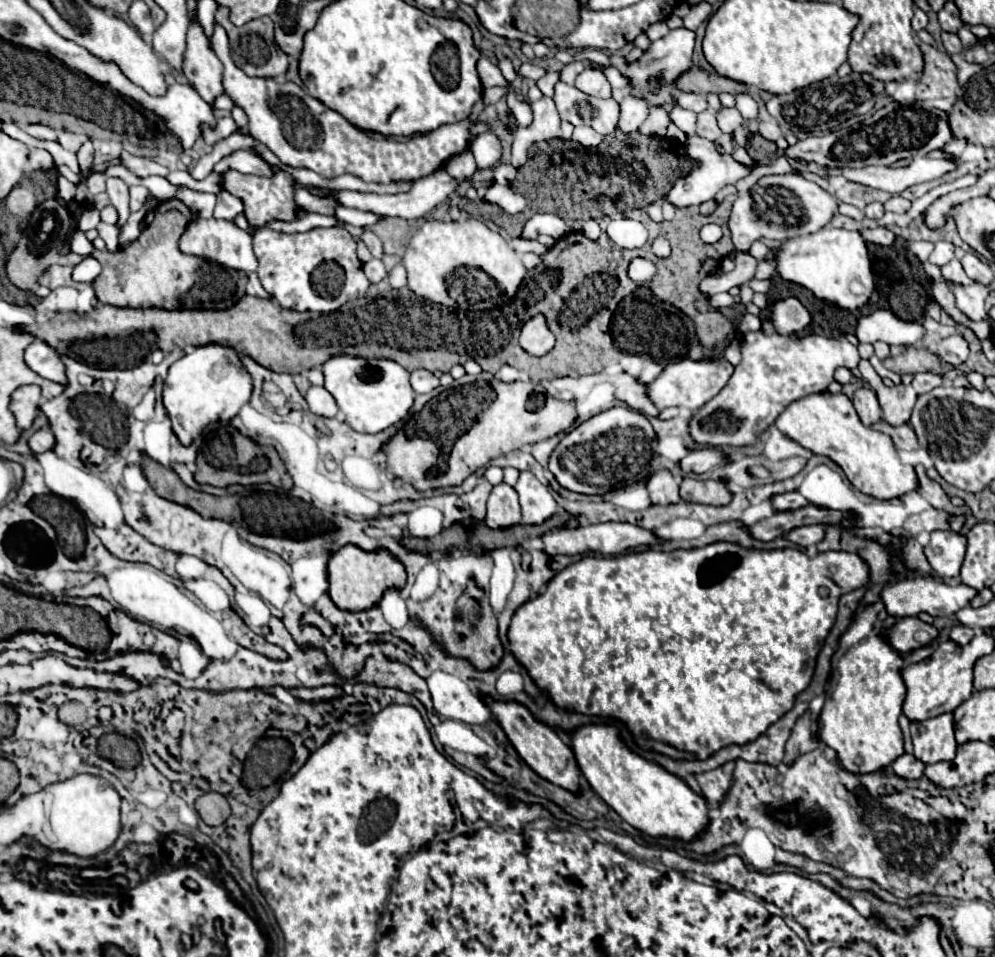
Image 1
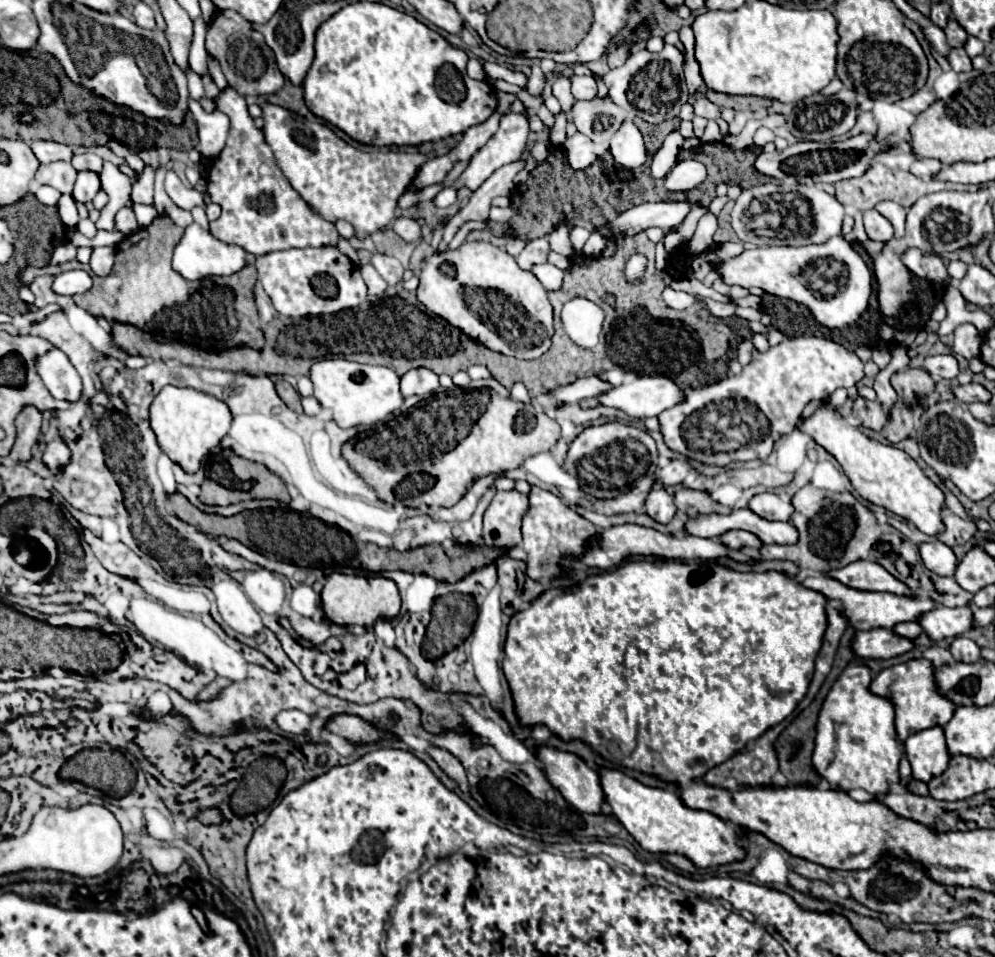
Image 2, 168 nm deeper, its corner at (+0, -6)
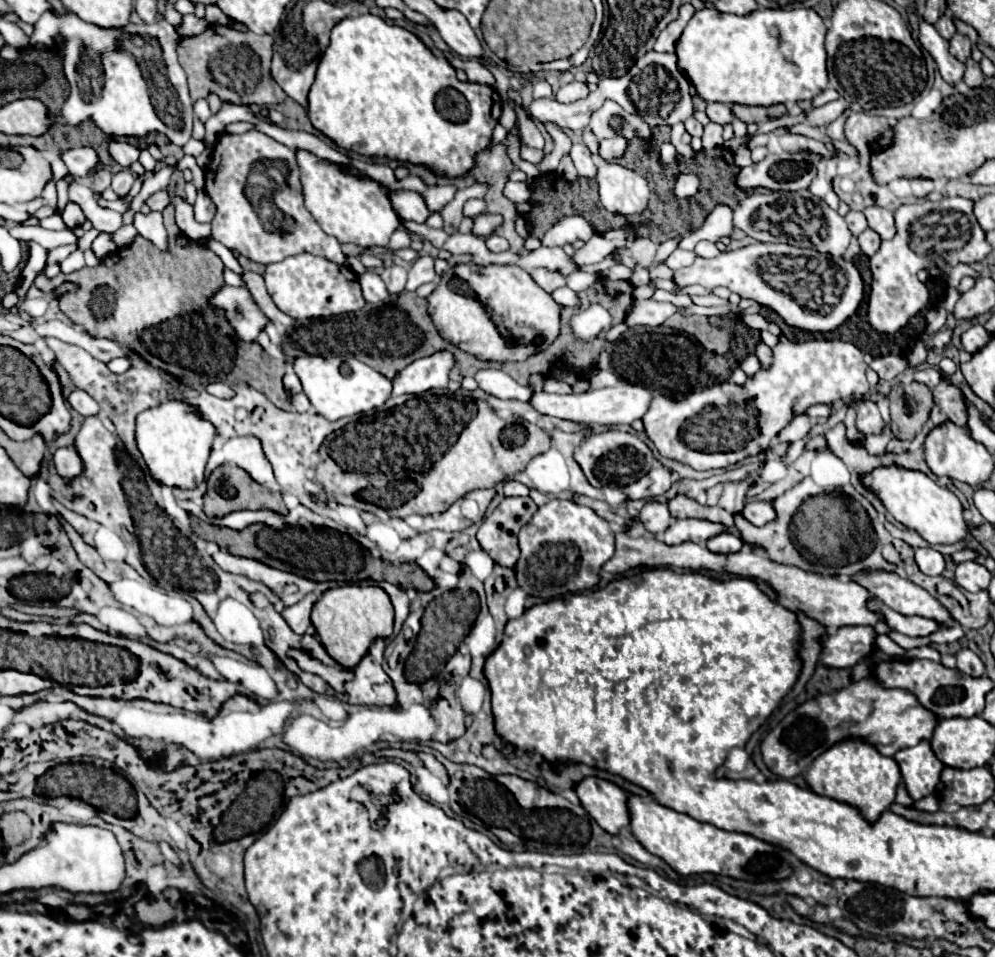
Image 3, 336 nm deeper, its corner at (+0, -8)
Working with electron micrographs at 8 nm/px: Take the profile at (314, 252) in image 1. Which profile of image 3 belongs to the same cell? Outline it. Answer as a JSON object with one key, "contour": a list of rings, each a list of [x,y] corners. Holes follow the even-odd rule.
{"contour":[[[299,254],[269,264],[265,270],[265,284],[277,308],[297,320],[349,314],[361,310],[366,304],[359,278],[353,270],[313,254]]]}

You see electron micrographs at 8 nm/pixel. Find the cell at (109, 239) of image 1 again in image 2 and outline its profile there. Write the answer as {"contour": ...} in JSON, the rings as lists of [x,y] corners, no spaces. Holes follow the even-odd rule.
{"contour":[[[95,248],[89,260],[89,266],[97,276],[109,276],[113,268],[113,258],[115,258],[115,252],[111,248]]]}

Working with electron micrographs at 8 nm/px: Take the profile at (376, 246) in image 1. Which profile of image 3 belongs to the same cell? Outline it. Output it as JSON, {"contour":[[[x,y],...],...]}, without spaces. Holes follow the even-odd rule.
{"contour":[[[393,264],[393,266],[385,266],[379,274],[381,274],[381,278],[383,278],[383,282],[391,294],[399,294],[405,290],[405,282],[407,282],[407,270],[405,268]]]}

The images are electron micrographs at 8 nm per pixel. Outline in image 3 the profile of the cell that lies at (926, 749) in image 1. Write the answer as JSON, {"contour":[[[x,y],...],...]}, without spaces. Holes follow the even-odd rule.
{"contour":[[[927,740],[913,748],[899,750],[893,758],[899,764],[903,784],[913,800],[921,800],[935,792],[943,764],[937,760]]]}

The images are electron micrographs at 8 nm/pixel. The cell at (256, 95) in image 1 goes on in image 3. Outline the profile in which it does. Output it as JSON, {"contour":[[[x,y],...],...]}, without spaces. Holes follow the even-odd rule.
{"contour":[[[295,150],[301,168],[301,184],[307,210],[317,218],[321,228],[335,236],[341,244],[351,242],[357,246],[387,246],[391,234],[401,226],[397,212],[391,206],[389,192],[375,180],[353,176],[339,166],[319,160],[307,150]]]}

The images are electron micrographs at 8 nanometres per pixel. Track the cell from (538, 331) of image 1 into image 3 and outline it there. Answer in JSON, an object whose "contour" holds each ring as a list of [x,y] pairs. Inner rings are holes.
{"contour":[[[455,266],[441,276],[437,290],[427,300],[429,316],[441,338],[481,360],[527,360],[559,336],[561,306],[519,266]]]}

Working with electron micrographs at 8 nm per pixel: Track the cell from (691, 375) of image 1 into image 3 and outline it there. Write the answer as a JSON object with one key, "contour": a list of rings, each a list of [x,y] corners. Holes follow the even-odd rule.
{"contour":[[[621,384],[615,388],[603,388],[603,390],[589,390],[583,394],[569,394],[569,396],[561,396],[561,394],[547,394],[547,392],[533,392],[529,404],[539,412],[539,414],[547,414],[553,418],[561,418],[561,420],[573,420],[579,424],[599,424],[599,426],[615,426],[615,424],[631,424],[637,418],[643,418],[643,414],[649,408],[653,394],[643,388],[643,386],[635,386],[635,384]]]}

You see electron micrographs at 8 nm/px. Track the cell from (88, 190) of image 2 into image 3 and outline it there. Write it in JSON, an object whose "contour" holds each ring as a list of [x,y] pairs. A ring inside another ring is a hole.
{"contour":[[[69,202],[65,206],[65,210],[63,210],[63,222],[65,222],[65,226],[69,230],[73,230],[73,228],[77,228],[77,226],[81,226],[85,222],[85,216],[83,216],[83,212],[81,212],[81,208],[77,204]]]}

